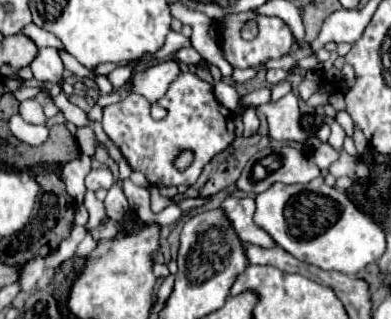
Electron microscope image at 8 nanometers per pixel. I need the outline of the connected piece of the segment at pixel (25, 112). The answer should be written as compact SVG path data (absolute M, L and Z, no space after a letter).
M29 99L29 101L21 101L21 107L19 107L19 113L25 121L29 123L35 123L35 125L45 125L45 113L43 113L43 105L35 99Z

